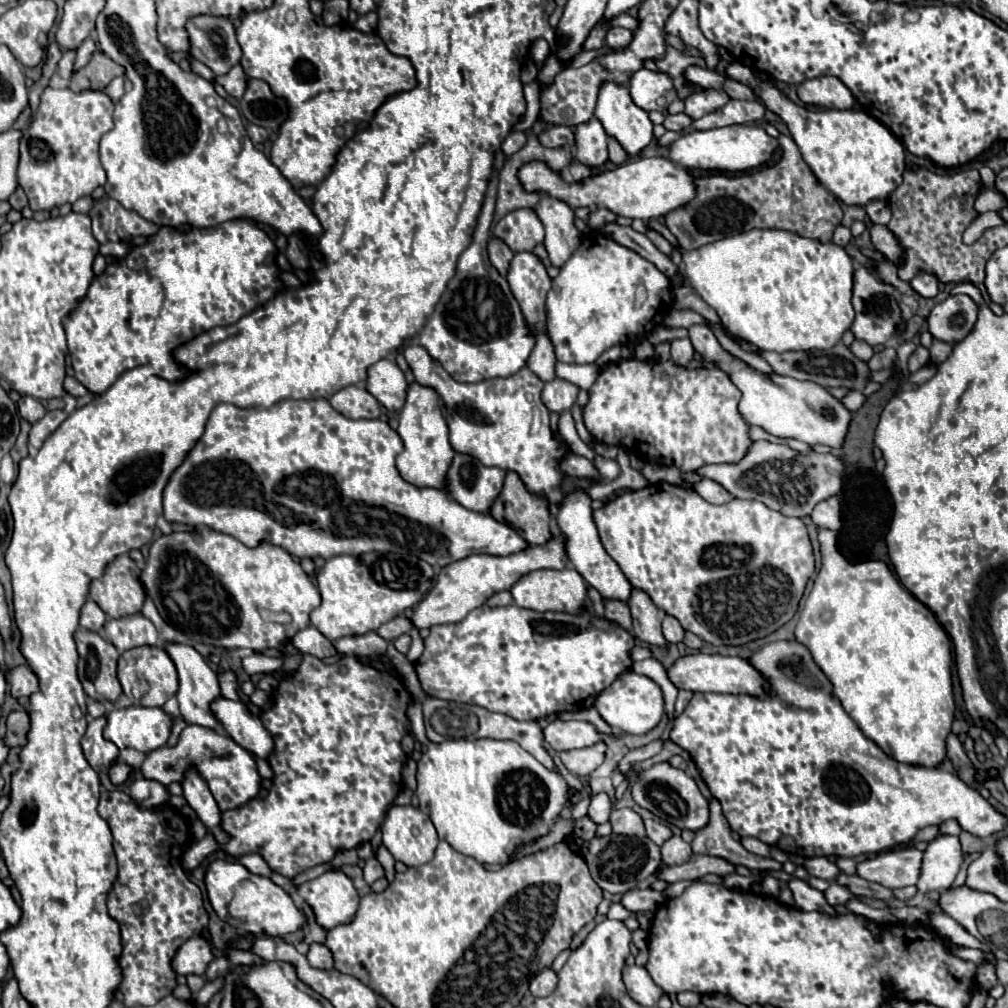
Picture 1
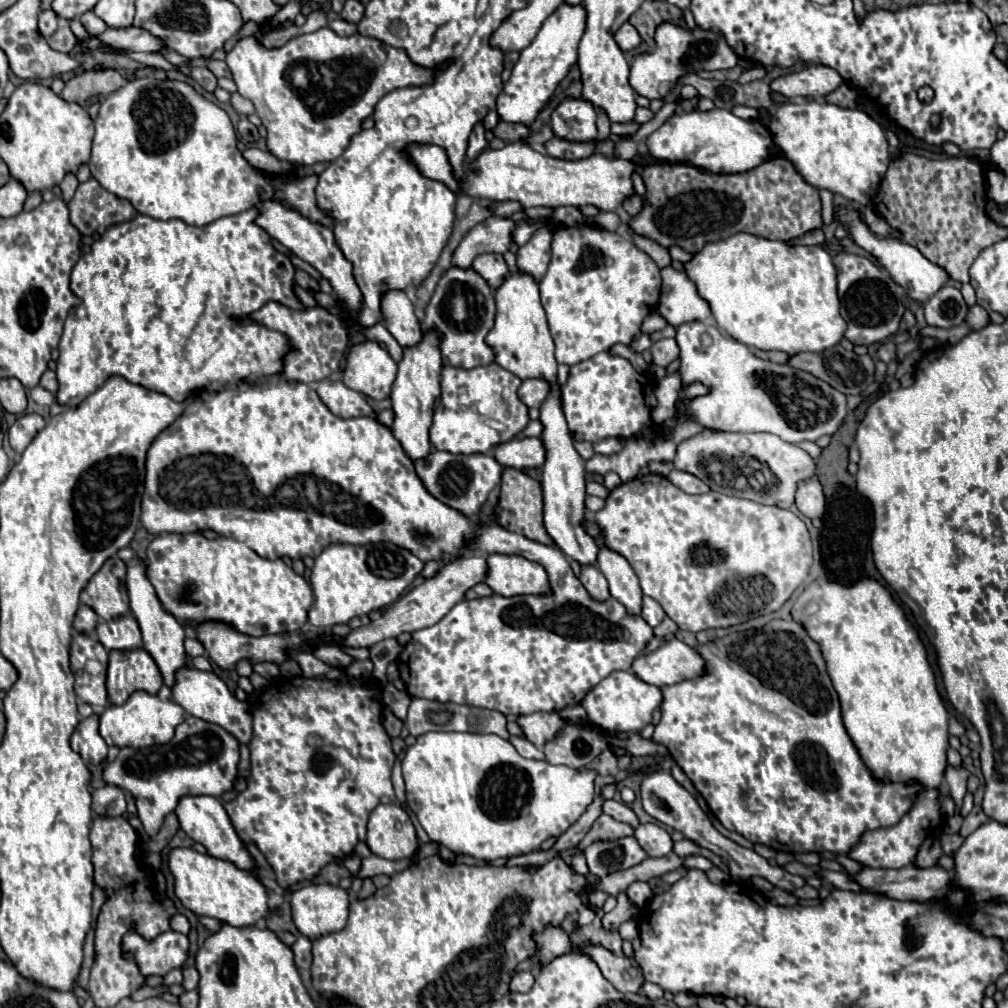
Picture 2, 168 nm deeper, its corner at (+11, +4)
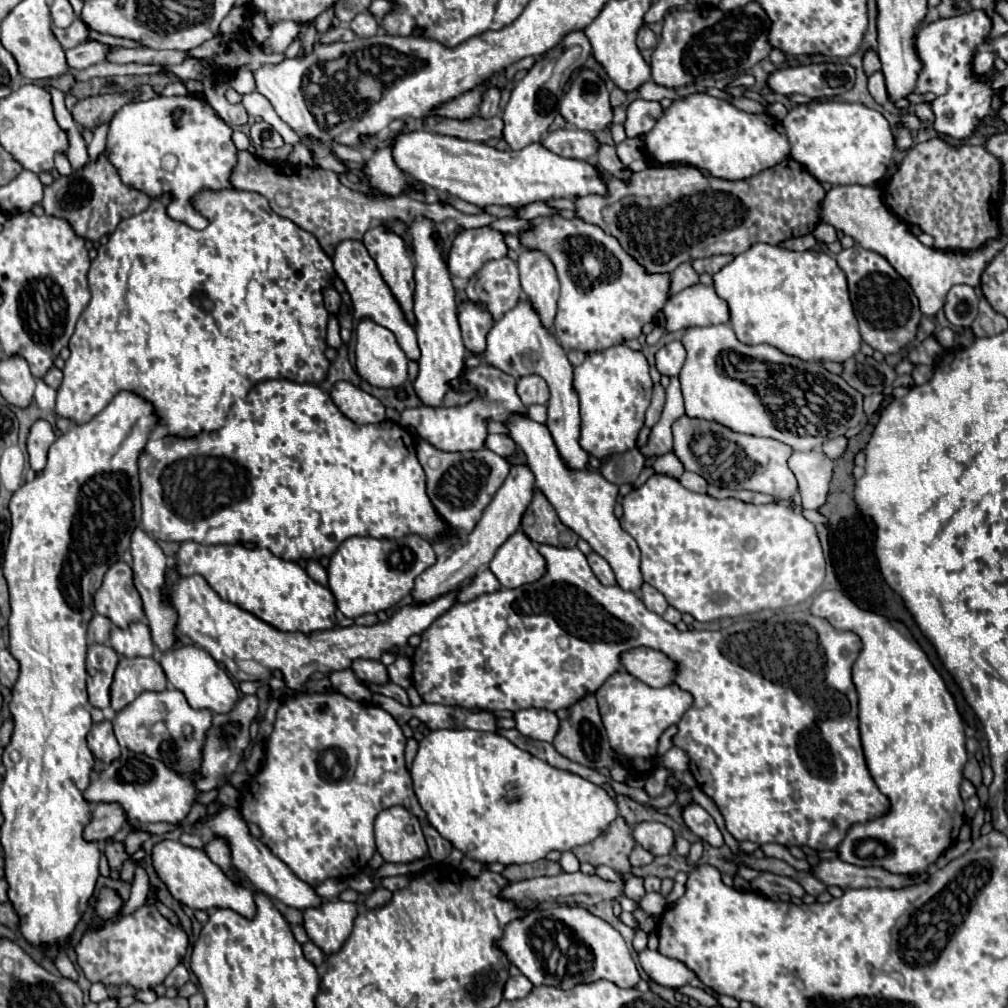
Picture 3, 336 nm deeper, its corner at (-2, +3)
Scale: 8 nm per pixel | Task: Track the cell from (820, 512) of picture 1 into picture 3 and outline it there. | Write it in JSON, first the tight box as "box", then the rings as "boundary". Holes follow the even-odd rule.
{"box":[787,451,833,509],"boundary":[[[823,451],[791,453],[787,465],[801,487],[801,505],[805,509],[819,509],[827,499],[833,459],[829,459]]]}

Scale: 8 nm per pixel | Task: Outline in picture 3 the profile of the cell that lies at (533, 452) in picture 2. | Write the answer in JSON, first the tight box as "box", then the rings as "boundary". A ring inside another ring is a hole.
{"box":[485,433,517,457],"boundary":[[[493,433],[487,435],[485,445],[487,445],[487,449],[491,449],[493,453],[497,453],[501,457],[507,457],[507,455],[511,455],[517,449],[515,443],[507,435],[493,435]]]}

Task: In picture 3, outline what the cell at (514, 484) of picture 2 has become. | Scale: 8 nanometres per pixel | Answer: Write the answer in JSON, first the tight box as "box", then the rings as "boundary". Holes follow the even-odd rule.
{"box":[521,491,579,547],"boundary":[[[535,491],[535,497],[523,515],[521,529],[531,541],[553,547],[577,547],[579,541],[579,535],[559,521],[553,505],[539,491]]]}

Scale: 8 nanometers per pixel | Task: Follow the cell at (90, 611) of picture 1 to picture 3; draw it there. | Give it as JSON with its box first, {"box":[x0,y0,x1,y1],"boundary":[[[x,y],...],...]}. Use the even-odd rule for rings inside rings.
{"box":[89,613,111,643],"boundary":[[[95,613],[89,623],[89,641],[91,643],[109,643],[109,631],[111,631],[111,621]]]}

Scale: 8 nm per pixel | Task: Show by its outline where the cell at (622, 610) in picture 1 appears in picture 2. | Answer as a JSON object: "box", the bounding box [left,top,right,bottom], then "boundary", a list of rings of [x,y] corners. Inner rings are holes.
{"box":[580,566,610,602],"boundary":[[[582,566],[582,576],[580,576],[582,586],[588,590],[588,594],[598,600],[598,602],[606,602],[610,598],[608,592],[608,582],[602,576],[602,572],[596,566]]]}

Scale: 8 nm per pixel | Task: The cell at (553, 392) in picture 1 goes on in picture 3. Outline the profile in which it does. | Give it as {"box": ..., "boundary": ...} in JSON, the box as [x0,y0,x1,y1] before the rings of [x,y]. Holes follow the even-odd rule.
{"box":[517,375,549,407],"boundary":[[[527,375],[527,377],[521,377],[517,381],[517,395],[521,399],[521,403],[527,407],[527,405],[533,405],[533,403],[539,403],[539,405],[545,405],[549,401],[549,389],[547,389],[547,383],[539,377],[539,375]]]}

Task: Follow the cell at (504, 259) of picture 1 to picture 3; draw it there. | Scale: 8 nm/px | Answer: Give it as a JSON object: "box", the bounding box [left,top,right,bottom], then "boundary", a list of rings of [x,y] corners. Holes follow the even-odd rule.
{"box":[465,257,521,321],"boundary":[[[509,257],[487,261],[473,281],[467,283],[465,295],[471,303],[483,305],[491,313],[493,321],[499,321],[521,299],[517,263]]]}

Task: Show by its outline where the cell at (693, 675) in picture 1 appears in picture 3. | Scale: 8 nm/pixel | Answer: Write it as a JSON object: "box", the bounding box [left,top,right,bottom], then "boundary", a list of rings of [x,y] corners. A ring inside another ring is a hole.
{"box":[621,647,675,687],"boundary":[[[635,647],[621,653],[621,665],[649,687],[665,687],[675,681],[673,661],[649,647]]]}

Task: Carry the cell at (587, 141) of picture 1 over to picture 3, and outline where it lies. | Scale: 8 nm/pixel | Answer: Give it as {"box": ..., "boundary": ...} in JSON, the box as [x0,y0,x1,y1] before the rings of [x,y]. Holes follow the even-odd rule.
{"box":[561,69,613,131],"boundary":[[[575,69],[569,91],[561,99],[561,115],[581,131],[601,131],[611,125],[613,109],[605,81],[591,69]]]}

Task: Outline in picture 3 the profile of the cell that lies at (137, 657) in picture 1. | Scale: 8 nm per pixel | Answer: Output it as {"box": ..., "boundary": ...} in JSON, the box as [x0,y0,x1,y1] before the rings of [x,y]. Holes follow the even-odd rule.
{"box":[111,657,167,711],"boundary":[[[123,657],[111,683],[111,707],[121,711],[143,691],[163,691],[167,677],[153,657]]]}

